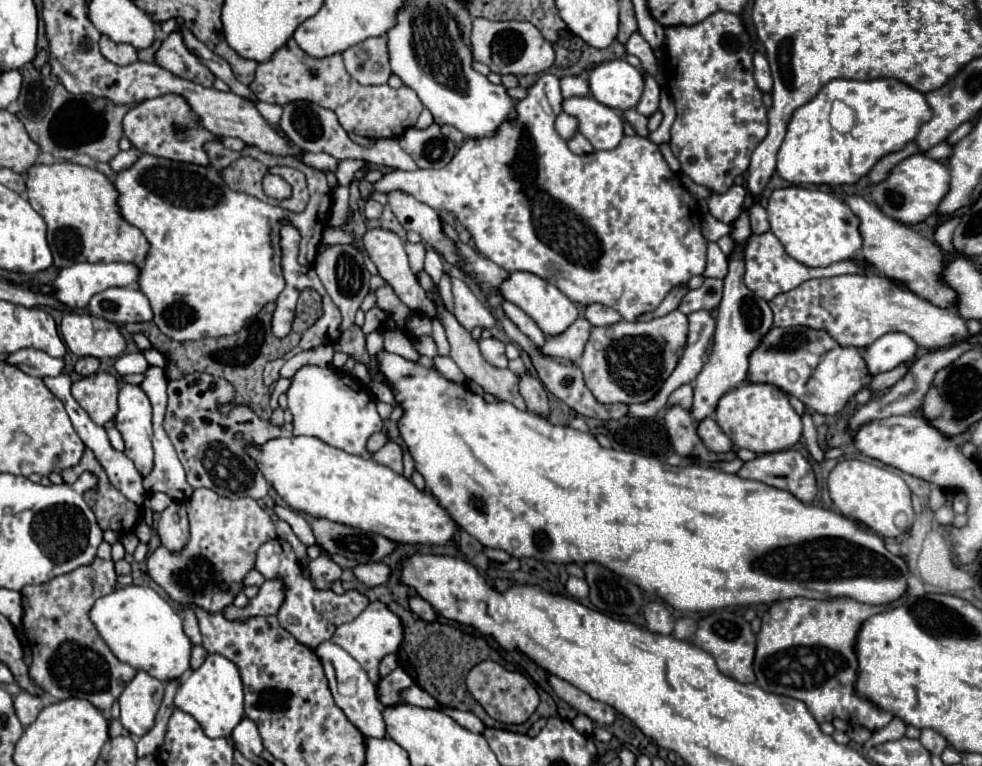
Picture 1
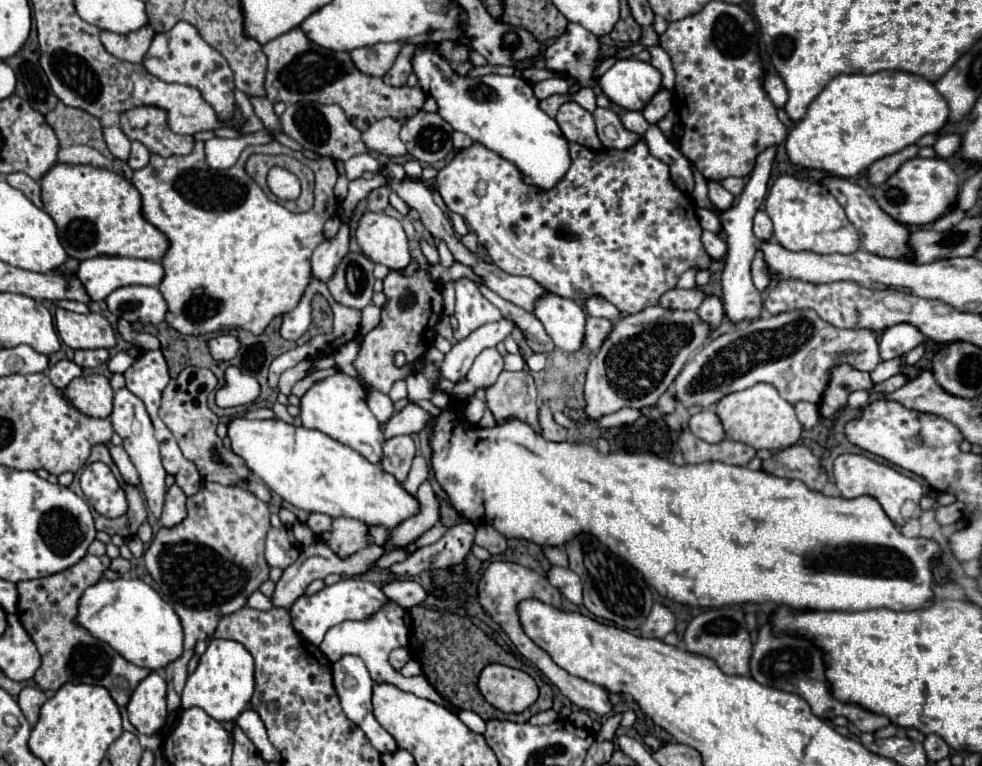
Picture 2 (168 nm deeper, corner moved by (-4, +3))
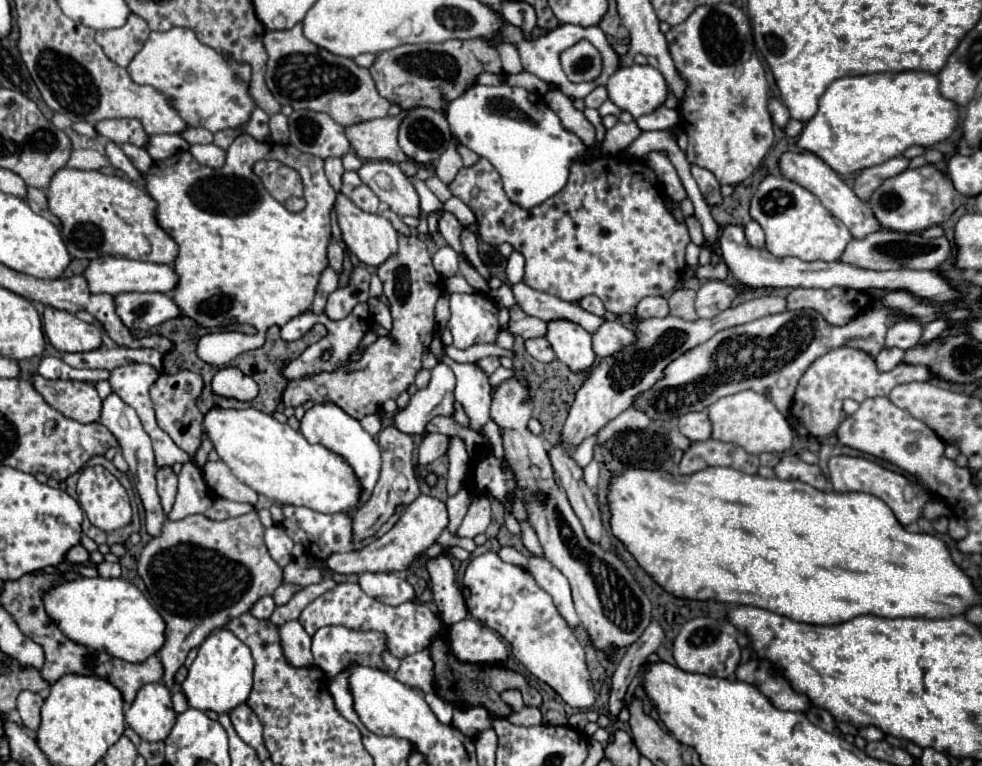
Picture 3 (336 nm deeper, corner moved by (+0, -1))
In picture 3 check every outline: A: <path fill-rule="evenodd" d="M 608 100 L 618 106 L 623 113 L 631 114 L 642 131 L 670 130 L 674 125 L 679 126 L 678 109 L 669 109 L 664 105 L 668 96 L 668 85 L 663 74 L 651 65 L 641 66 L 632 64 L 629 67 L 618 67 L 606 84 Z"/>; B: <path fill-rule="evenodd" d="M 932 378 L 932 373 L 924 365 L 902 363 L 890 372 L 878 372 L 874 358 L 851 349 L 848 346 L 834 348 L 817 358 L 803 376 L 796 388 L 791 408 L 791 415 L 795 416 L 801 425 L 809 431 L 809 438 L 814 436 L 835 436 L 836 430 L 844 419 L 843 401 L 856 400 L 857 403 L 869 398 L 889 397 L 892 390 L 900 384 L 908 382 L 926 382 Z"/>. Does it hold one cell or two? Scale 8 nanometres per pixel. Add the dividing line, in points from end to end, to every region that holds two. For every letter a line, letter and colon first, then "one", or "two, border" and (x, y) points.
A: two, border (663, 105), (661, 104), (635, 119)
B: one

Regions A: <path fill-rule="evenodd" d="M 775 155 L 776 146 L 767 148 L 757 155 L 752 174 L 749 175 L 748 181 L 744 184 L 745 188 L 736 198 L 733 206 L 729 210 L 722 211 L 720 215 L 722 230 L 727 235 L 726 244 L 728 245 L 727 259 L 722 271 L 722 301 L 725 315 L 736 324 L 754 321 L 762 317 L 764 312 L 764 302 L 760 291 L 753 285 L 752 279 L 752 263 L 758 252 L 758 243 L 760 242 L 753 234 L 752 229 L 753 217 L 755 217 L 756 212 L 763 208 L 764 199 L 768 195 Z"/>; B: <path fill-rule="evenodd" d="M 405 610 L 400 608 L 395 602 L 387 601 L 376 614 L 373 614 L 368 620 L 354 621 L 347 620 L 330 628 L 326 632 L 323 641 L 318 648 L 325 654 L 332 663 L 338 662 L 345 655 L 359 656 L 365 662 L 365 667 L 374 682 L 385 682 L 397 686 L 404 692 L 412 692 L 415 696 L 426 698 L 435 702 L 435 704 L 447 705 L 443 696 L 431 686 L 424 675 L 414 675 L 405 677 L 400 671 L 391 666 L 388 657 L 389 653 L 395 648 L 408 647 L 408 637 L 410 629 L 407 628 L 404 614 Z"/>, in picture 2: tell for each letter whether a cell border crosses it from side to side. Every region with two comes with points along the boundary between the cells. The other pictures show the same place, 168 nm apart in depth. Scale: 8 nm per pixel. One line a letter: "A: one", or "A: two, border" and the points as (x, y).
A: one
B: one

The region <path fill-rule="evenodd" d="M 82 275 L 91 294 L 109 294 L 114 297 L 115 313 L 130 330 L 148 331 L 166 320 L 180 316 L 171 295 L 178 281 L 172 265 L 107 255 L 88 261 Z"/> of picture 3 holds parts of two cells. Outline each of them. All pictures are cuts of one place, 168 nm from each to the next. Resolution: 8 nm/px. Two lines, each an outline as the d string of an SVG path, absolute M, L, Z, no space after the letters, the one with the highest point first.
M111 255L100 256L100 258L88 261L82 275L87 281L91 294L109 294L113 297L127 292L171 294L178 281L172 265L155 264L154 262L143 262Z
M127 292L114 296L114 303L115 313L130 330L148 331L180 316L179 308L168 293Z

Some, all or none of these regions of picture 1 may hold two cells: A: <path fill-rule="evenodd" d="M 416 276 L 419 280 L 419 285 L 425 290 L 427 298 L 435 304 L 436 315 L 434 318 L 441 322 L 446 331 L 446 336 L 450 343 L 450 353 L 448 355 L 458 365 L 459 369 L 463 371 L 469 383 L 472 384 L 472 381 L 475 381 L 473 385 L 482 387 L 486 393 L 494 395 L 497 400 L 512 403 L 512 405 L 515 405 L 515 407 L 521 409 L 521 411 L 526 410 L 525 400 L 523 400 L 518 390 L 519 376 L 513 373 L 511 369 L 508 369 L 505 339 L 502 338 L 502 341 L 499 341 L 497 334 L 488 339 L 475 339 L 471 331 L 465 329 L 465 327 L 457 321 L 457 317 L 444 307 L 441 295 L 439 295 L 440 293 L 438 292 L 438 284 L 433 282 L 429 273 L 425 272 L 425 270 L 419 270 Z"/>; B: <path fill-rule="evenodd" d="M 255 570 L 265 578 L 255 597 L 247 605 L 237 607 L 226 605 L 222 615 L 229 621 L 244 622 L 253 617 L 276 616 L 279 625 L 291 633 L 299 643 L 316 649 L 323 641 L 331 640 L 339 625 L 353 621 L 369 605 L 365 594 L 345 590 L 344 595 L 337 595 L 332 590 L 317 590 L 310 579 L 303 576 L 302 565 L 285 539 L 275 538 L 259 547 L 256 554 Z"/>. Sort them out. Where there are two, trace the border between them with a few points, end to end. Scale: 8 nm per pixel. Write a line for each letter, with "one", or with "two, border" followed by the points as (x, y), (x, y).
A: two, border (478, 340), (479, 351), (491, 364), (507, 368)
B: two, border (266, 580), (277, 577), (283, 585), (282, 603), (275, 613), (276, 615)

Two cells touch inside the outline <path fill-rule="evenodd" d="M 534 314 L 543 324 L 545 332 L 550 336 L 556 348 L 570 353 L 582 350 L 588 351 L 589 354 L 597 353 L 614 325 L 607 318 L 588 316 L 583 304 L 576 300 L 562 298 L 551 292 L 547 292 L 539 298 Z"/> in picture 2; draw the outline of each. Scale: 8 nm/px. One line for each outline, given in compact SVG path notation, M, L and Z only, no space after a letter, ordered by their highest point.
M547 292L536 302L534 314L557 349L570 353L584 350L588 314L583 304Z
M588 316L584 335L584 350L589 354L597 353L604 339L611 333L614 323L607 318Z

